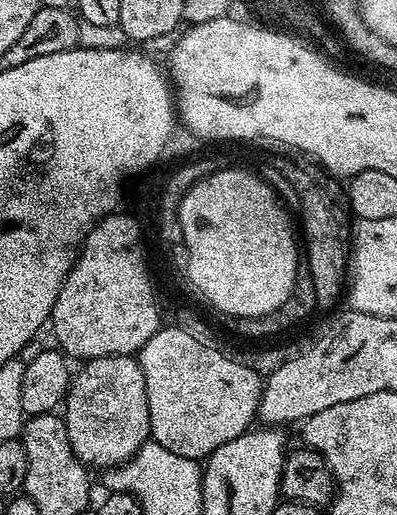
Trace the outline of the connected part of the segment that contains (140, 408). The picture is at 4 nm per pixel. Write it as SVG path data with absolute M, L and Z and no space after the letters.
M134 355L100 357L85 366L73 376L70 394L66 396L66 432L83 463L91 468L110 469L125 463L151 438L146 373Z

